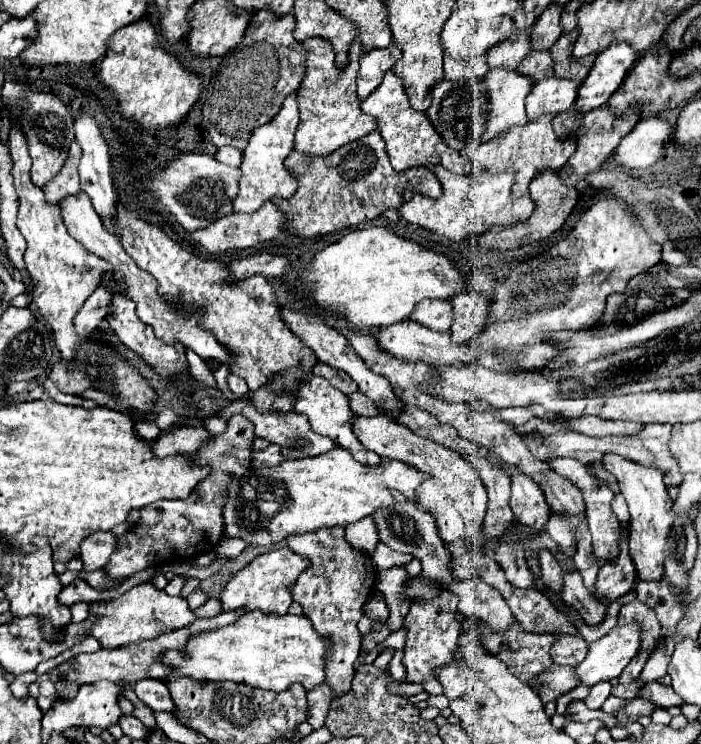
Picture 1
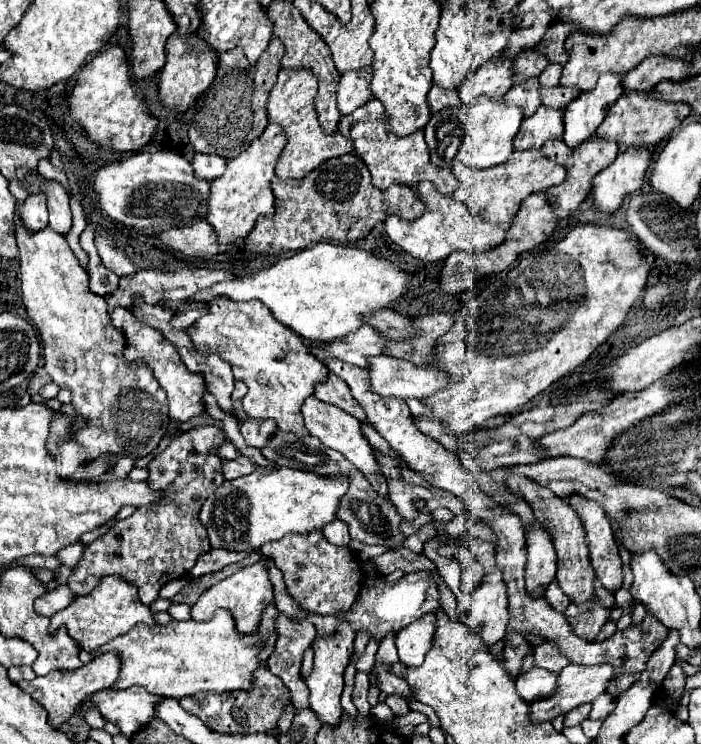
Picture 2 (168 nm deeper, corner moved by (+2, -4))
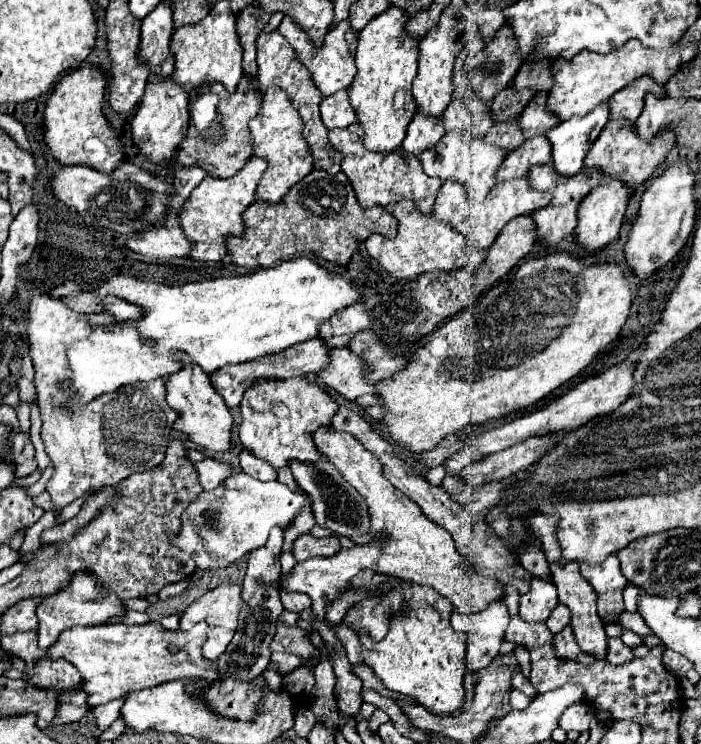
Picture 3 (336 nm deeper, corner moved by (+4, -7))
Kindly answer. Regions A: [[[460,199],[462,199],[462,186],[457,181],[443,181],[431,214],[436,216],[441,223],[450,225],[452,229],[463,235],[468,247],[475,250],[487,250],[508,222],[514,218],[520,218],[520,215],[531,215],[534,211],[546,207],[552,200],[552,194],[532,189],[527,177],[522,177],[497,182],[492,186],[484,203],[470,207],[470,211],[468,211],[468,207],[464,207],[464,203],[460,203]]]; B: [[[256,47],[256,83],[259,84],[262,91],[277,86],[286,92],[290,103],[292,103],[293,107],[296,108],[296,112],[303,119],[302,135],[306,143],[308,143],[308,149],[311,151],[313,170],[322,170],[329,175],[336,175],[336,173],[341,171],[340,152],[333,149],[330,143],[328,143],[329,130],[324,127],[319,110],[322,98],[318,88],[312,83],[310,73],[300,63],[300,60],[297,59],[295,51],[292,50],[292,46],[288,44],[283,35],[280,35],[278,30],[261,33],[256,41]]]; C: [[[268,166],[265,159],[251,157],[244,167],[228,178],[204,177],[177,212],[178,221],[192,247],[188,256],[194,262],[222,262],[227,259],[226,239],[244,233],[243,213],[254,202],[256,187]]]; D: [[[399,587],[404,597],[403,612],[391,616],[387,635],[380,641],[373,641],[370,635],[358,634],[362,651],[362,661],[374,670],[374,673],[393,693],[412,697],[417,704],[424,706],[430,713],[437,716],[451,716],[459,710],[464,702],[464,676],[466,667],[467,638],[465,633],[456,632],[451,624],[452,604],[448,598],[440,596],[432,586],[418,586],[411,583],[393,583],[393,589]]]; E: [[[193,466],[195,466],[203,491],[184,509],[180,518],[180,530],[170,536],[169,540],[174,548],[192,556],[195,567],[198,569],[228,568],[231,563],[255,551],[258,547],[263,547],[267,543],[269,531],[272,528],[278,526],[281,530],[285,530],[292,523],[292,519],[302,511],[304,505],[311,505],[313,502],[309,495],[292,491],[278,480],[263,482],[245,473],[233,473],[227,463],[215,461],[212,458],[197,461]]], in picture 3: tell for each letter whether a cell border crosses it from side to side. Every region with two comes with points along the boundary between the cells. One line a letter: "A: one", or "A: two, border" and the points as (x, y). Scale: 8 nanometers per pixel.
A: one
B: one
C: one
D: one
E: two, border (233, 473), (214, 488), (203, 490)

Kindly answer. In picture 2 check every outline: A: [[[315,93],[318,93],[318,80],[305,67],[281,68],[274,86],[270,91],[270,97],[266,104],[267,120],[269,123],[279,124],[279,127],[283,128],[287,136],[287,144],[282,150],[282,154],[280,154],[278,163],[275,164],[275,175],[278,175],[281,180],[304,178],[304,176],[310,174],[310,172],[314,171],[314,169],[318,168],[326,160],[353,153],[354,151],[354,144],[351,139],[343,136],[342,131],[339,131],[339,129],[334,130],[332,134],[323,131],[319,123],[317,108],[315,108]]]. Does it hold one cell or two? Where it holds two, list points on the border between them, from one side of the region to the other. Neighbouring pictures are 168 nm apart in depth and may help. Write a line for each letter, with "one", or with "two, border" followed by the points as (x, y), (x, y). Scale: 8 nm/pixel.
A: one

